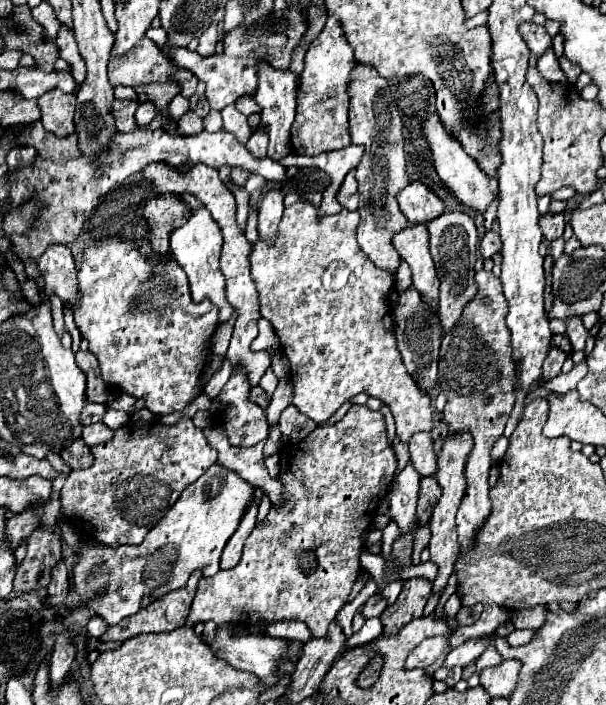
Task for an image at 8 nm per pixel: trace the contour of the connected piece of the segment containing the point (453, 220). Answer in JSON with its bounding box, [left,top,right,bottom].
[428,210,478,332]

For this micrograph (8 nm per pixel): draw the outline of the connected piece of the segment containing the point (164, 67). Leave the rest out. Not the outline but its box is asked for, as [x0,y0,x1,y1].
[108,38,198,98]

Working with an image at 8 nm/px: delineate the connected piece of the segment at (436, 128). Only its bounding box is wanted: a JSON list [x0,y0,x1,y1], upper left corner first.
[422,114,498,212]

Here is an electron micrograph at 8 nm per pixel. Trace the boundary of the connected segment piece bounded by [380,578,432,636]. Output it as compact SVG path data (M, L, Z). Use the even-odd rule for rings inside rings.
M410 578L404 580L402 592L398 600L386 608L380 616L384 624L384 634L396 634L404 624L410 620L422 616L422 610L426 606L426 600L432 594L432 582L426 578Z

